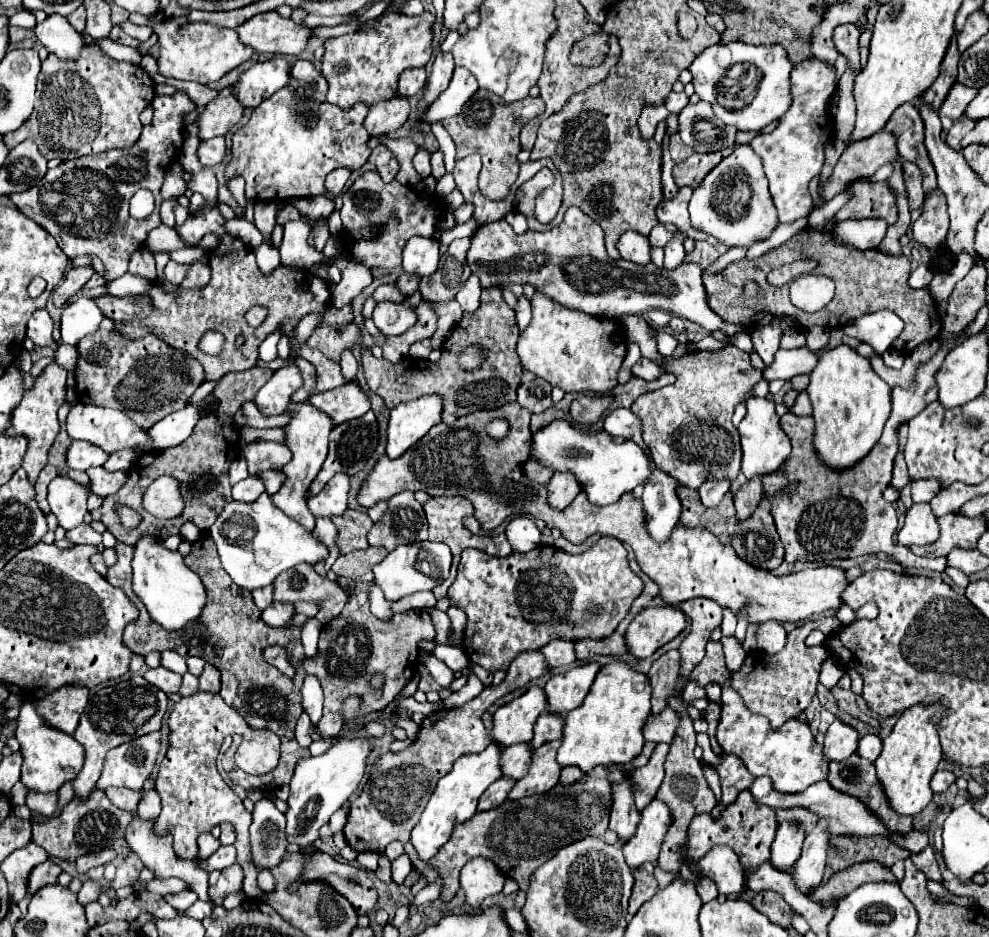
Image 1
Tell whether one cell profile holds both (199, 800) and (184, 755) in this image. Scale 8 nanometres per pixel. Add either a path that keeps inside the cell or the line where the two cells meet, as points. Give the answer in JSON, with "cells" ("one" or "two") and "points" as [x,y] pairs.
{"cells":"one","points":[[193,776]]}

